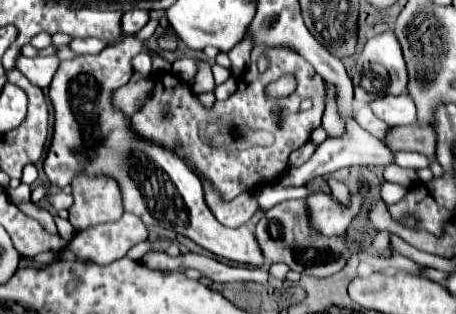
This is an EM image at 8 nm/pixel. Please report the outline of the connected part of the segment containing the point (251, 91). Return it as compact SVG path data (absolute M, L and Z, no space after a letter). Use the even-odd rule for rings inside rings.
M256 47L252 51L252 63L238 83L238 91L226 101L216 101L212 107L204 107L198 101L198 97L192 93L190 83L186 83L174 73L156 73L156 75L152 73L150 79L154 83L152 97L148 97L148 101L134 115L128 117L128 121L132 121L132 129L136 129L136 133L144 133L148 141L156 141L164 145L164 149L172 149L176 155L180 155L198 173L200 179L206 179L208 183L212 183L212 187L218 191L222 201L232 201L244 191L254 191L260 185L276 183L278 177L288 169L290 153L300 149L308 141L310 133L316 127L320 127L320 119L324 113L324 89L326 89L324 79L312 69L308 61L304 61L300 55L296 55L290 49L264 51L262 47L260 49ZM260 55L266 55L270 61L264 73L256 69L256 61ZM282 75L294 75L296 89L290 97L272 103L272 99L266 99L266 85L274 83ZM302 99L312 101L312 107L308 111L300 109ZM164 107L170 107L170 113L172 113L170 119L162 119ZM224 115L244 117L244 121L250 123L254 131L266 131L272 137L270 143L252 145L236 153L234 151L222 153L224 149L212 147L210 141L200 137L198 125L200 121L206 123Z

